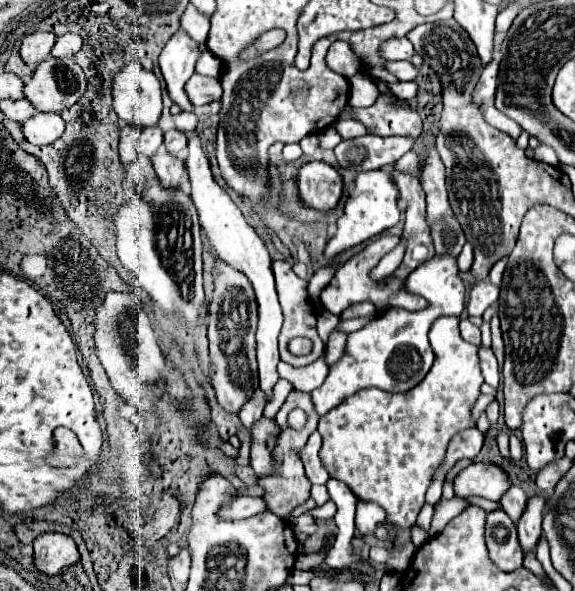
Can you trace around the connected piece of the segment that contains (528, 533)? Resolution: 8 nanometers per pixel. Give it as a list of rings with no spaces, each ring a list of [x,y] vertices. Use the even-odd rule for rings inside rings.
[[[535,495],[527,503],[527,513],[519,519],[517,531],[519,531],[519,543],[523,553],[535,551],[539,539],[541,539],[541,519],[543,519],[543,509],[545,509],[545,499]]]

